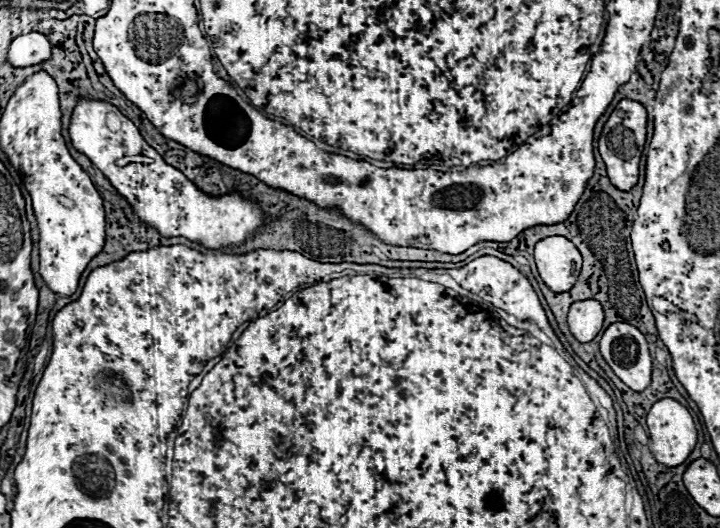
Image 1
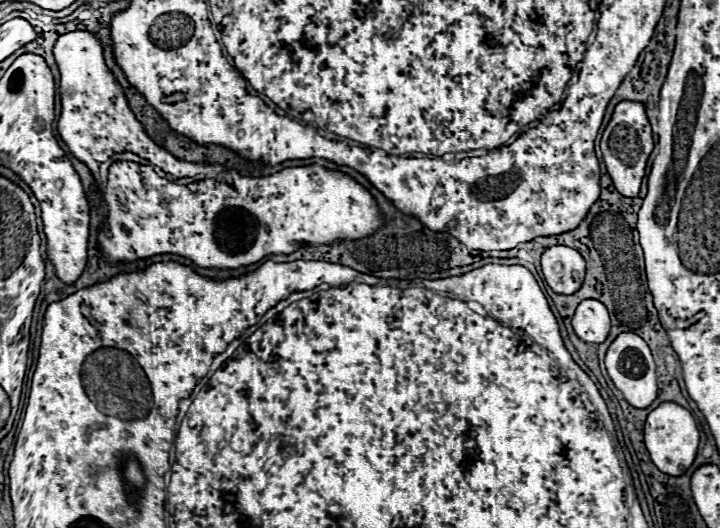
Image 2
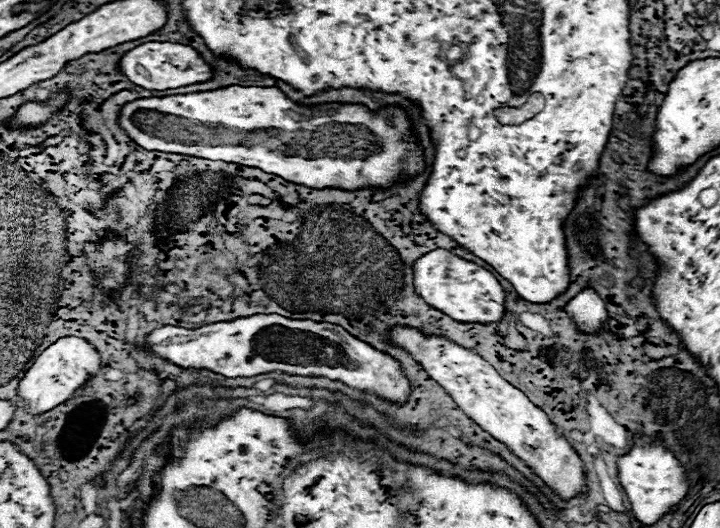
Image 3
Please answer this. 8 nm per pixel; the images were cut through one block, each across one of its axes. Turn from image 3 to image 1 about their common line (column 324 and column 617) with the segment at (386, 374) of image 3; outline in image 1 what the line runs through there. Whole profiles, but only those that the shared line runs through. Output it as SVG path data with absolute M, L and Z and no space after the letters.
M626 322L608 326L600 340L600 352L614 374L632 390L644 392L652 378L652 358L644 334Z

